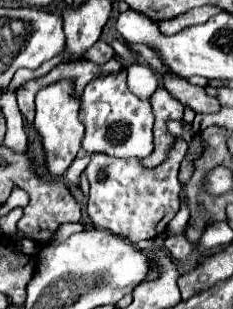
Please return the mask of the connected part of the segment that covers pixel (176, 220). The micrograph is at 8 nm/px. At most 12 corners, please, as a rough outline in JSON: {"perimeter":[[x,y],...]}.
{"perimeter":[[185,192],[180,209],[168,224],[168,235],[183,231],[190,217]]}

